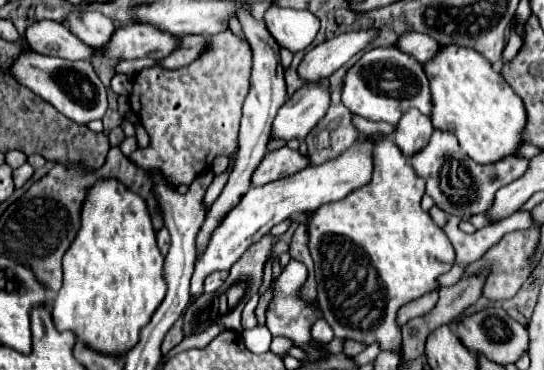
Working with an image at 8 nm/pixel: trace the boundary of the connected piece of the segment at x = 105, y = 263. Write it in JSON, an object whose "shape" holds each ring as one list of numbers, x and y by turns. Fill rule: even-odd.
{"shape":[[101,178,89,190,81,206,81,226,63,256,63,286,57,292,51,308,51,316,57,330,73,330,87,346,109,352,125,354,139,340,139,328,147,324,151,314,163,302,167,282,163,278,165,258,157,246,157,234,153,230,151,212,147,200,131,192,117,178]]}

